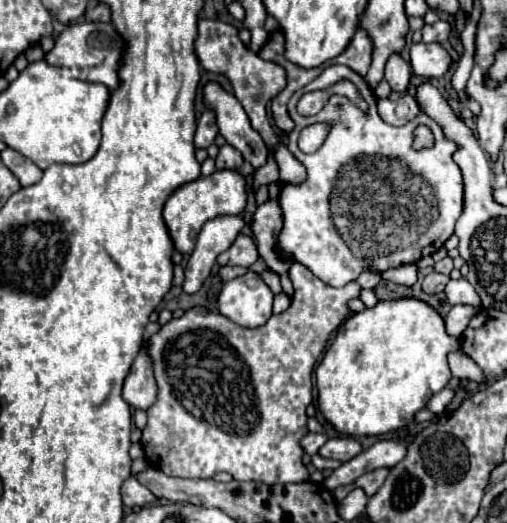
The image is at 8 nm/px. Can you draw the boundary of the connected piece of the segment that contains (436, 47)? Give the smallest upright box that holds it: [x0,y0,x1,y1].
[410,42,452,80]

